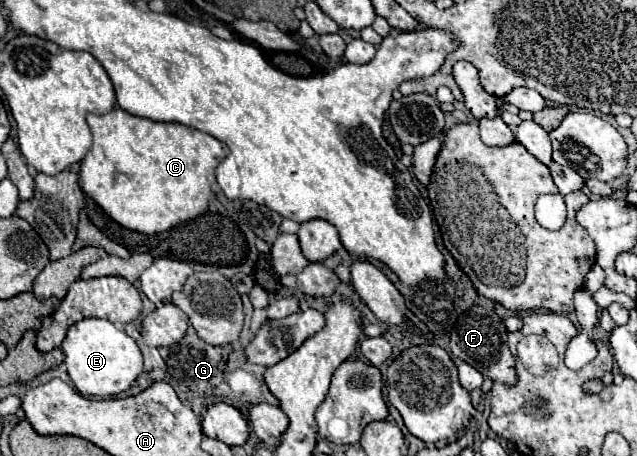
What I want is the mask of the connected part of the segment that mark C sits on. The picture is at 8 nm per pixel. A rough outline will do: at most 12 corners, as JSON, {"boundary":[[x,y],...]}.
{"boundary":[[89,114],[79,186],[157,234],[208,211],[223,142]]}

